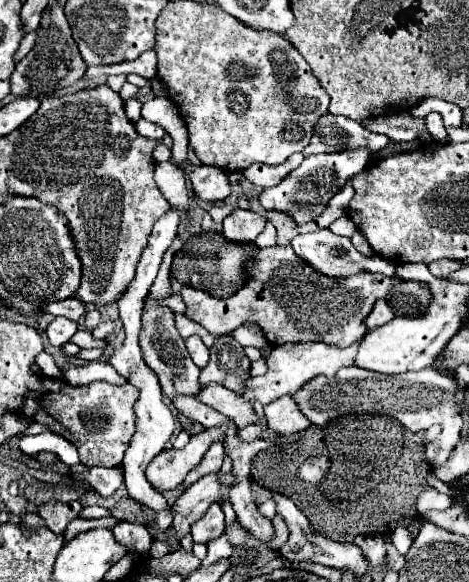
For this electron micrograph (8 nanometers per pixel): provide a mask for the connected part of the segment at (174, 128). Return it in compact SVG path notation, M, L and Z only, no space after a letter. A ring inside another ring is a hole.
M155 97L147 101L141 109L141 115L157 125L161 125L173 139L171 159L178 165L187 164L189 137L185 121L179 117L175 105L167 97Z

